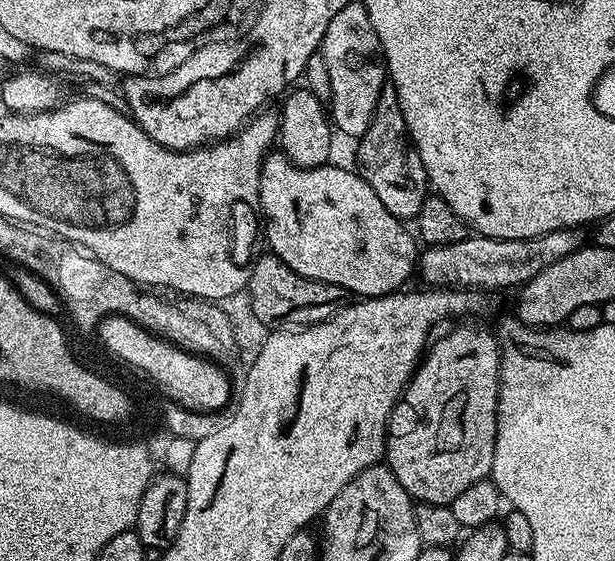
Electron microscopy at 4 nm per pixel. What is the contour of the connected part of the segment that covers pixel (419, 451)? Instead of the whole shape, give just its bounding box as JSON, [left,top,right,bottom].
[385,323,499,505]

